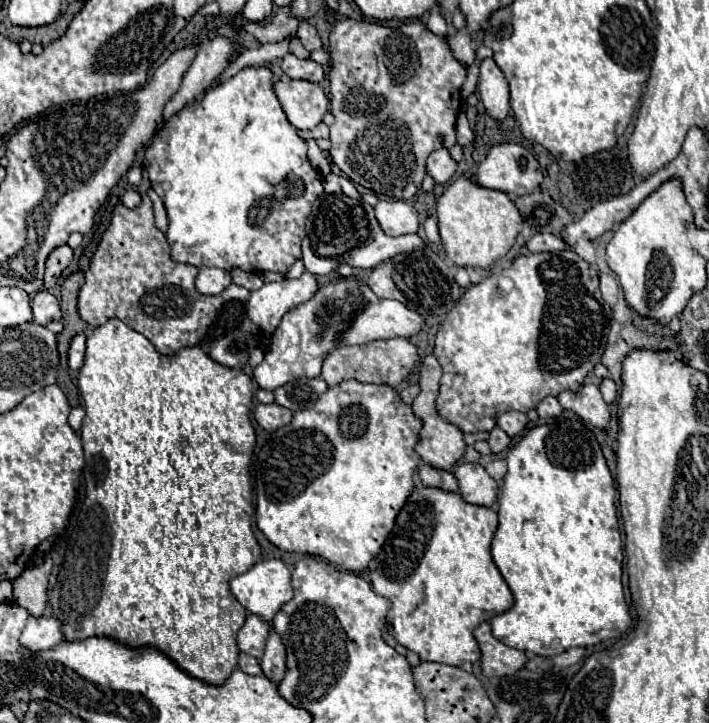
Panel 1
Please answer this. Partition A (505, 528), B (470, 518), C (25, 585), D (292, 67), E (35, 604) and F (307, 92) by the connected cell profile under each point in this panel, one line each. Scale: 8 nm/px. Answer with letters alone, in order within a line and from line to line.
A
B
C E
D
F

